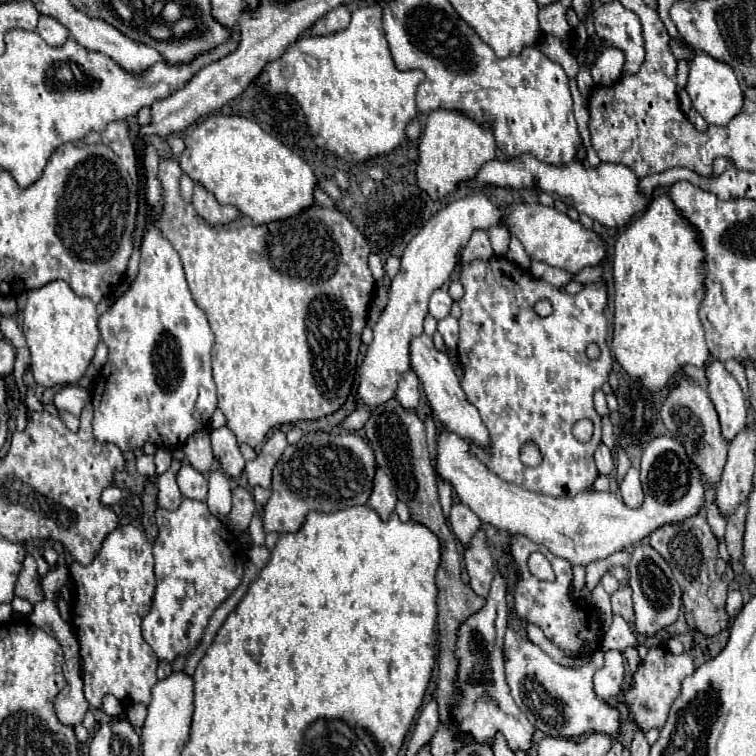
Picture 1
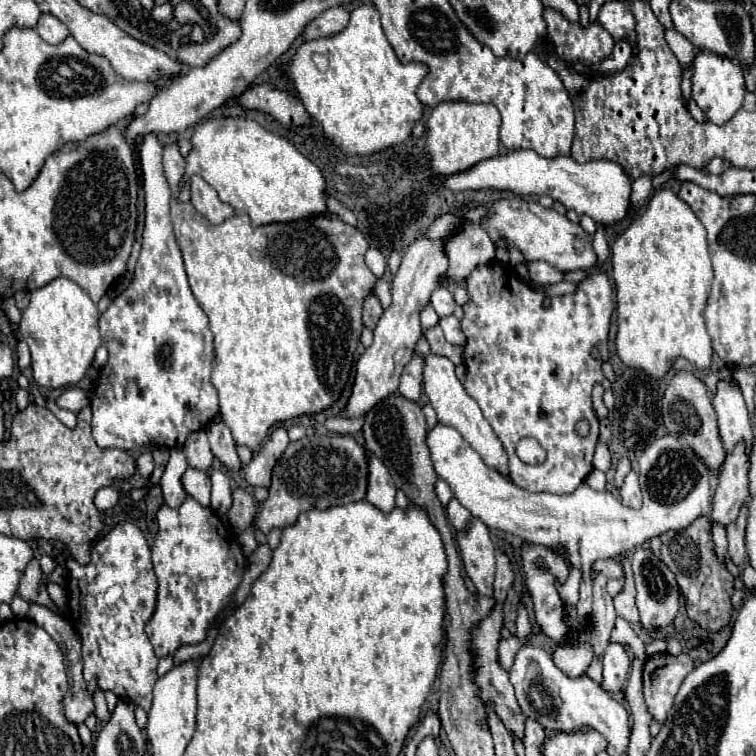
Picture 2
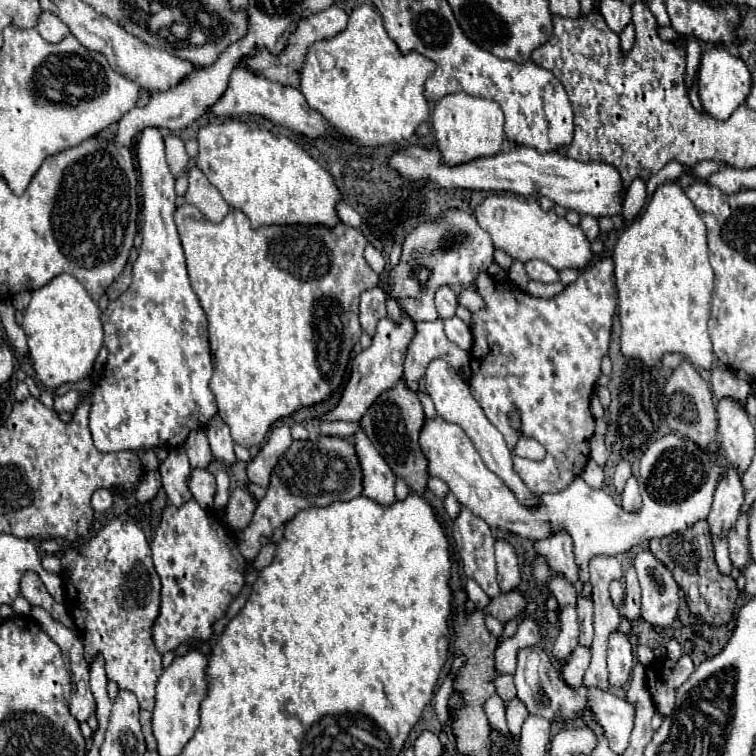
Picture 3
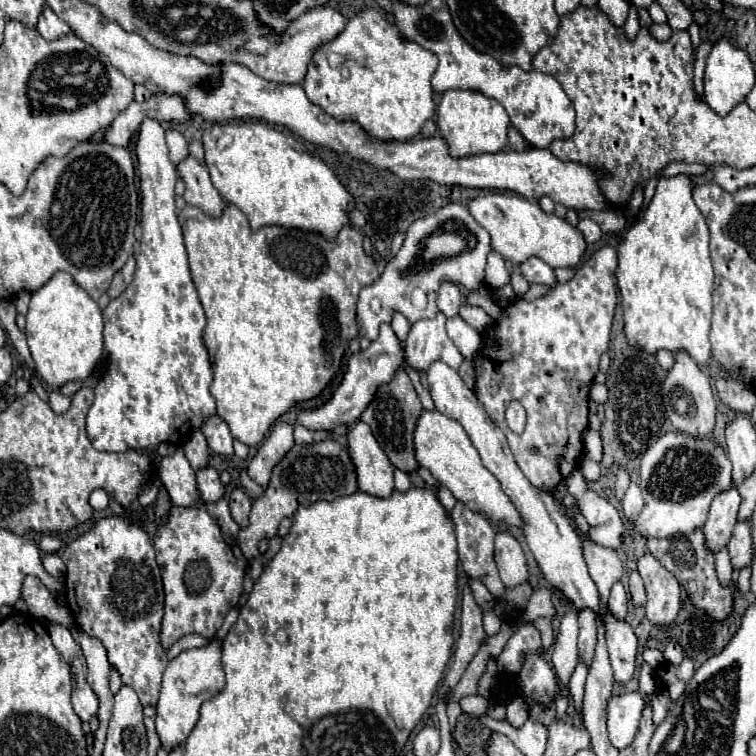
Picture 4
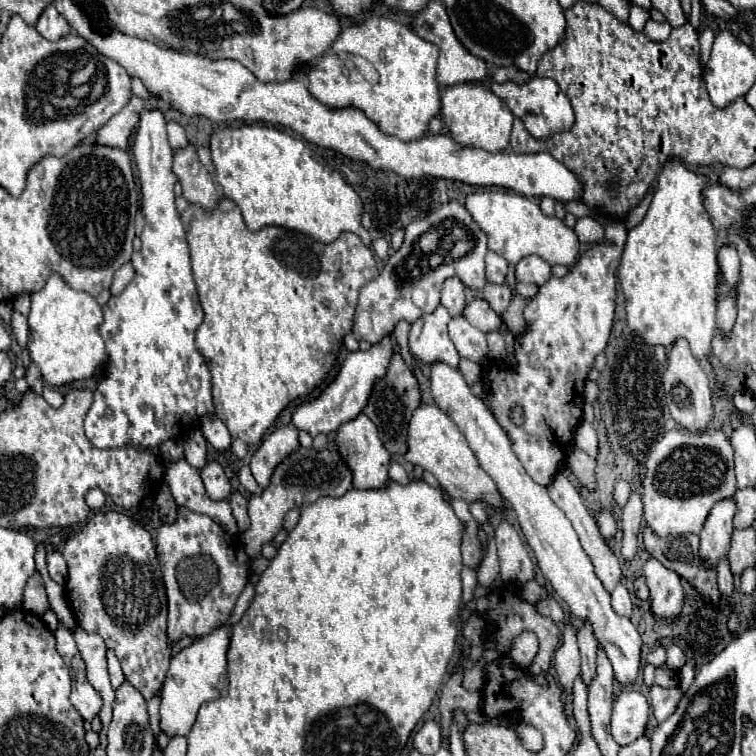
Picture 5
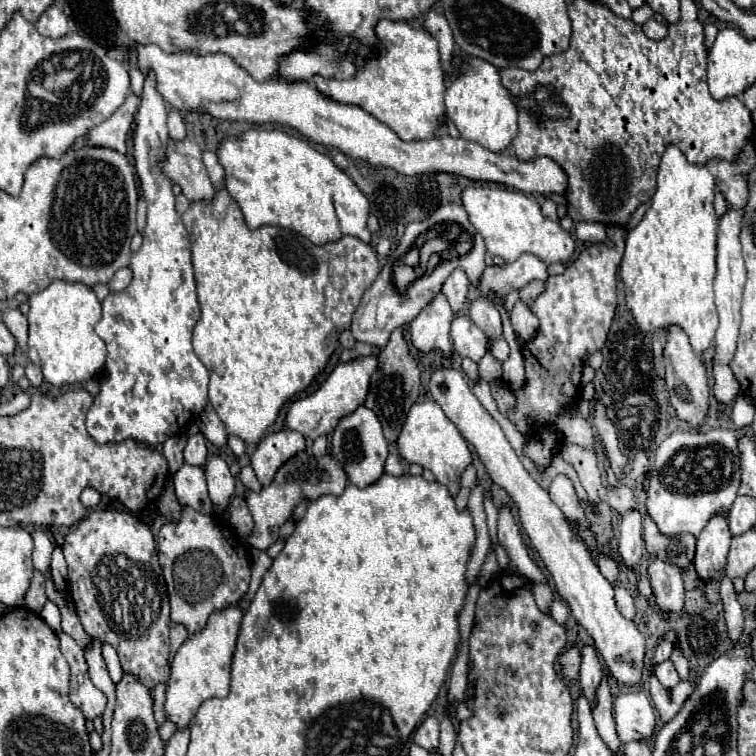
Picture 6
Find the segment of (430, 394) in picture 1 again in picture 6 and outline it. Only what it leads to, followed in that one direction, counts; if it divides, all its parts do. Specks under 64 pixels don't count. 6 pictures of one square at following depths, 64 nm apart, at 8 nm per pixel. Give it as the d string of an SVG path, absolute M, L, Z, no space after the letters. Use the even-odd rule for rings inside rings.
M438 368L434 370L428 388L432 398L444 410L444 414L458 426L462 436L474 446L478 458L486 466L490 480L498 484L502 490L506 490L506 494L514 500L524 534L530 538L532 548L540 554L544 568L552 576L562 600L570 606L576 622L584 626L588 634L594 638L594 644L600 656L604 658L606 666L610 668L610 674L620 684L628 684L628 686L638 684L644 668L642 662L644 648L646 648L644 636L636 630L636 624L632 620L626 620L616 610L614 586L600 574L596 562L592 560L586 546L578 540L576 532L572 530L570 522L564 518L562 510L550 500L548 492L522 466L514 448L508 444L500 424L486 412L486 408L472 394L462 372L454 368Z

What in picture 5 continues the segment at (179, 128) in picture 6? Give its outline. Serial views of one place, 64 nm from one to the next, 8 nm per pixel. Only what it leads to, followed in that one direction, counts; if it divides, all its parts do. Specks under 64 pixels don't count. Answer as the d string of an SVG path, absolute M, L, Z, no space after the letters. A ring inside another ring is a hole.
M174 122L168 124L168 142L170 142L172 150L182 150L182 148L188 146L186 134L184 134L182 126L178 126L178 124L174 124Z

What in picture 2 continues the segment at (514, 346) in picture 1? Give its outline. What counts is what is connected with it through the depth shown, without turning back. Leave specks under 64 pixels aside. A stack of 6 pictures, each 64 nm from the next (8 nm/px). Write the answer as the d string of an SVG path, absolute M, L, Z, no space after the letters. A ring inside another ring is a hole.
M492 262L478 264L466 278L468 302L462 318L462 332L466 336L464 344L464 364L466 364L466 382L464 388L470 398L474 398L500 438L508 454L508 478L518 482L524 490L530 492L550 492L550 494L572 494L594 470L594 446L598 444L598 416L592 408L592 388L604 380L602 364L610 360L608 352L608 328L614 310L612 286L604 272L590 274L584 282L578 284L574 294L552 296L550 308L544 308L544 292L532 288L522 278L516 276L516 270L510 264ZM598 346L600 360L590 356L590 350ZM578 420L590 422L590 434L586 438L576 436L574 426ZM532 436L544 446L546 460L538 466L528 466L516 456L516 444Z

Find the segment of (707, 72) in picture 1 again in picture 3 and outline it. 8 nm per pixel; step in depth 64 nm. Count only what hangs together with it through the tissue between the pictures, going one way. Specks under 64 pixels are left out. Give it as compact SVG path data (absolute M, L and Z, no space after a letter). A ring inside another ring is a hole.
M712 48L702 54L698 64L698 96L704 112L708 112L716 120L728 120L730 114L740 104L744 104L750 90L752 90L750 72L738 56L732 56L726 48Z

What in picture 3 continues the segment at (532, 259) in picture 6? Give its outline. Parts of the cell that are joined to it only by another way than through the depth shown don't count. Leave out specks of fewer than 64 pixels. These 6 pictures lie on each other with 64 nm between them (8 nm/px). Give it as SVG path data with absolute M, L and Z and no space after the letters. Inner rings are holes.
M544 260L526 262L526 272L532 280L540 280L540 282L546 282L546 284L558 280L558 272L550 264L546 264Z

